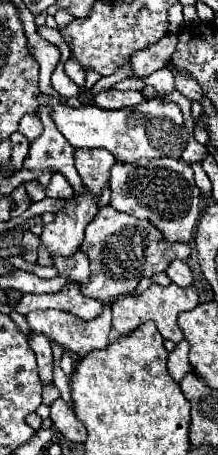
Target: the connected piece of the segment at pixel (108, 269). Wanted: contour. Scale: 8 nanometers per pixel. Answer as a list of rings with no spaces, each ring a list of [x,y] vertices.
[[[107,205],[87,225],[81,251],[91,261],[91,279],[89,283],[81,285],[81,293],[87,297],[95,297],[105,303],[111,303],[119,295],[131,293],[141,279],[151,277],[155,273],[165,273],[173,259],[179,257],[185,261],[193,249],[191,249],[191,243],[171,245],[171,243],[165,243],[163,239],[157,241],[157,229],[151,223],[131,217],[127,213],[119,213]]]

